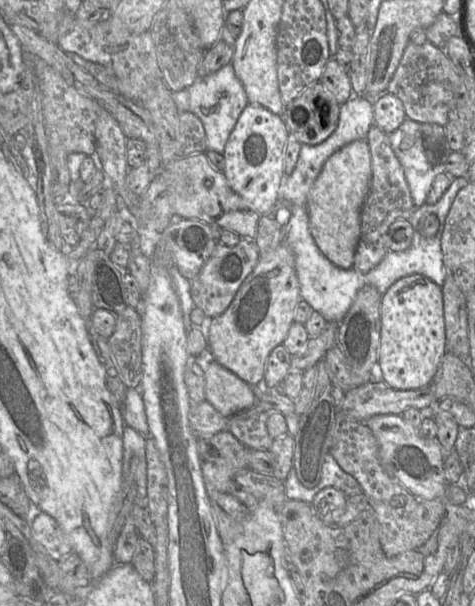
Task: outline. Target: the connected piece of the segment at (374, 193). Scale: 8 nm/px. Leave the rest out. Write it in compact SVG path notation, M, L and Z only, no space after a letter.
M372 125L366 142L370 149L372 177L369 192L361 209L361 234L352 267L361 273L368 273L387 254L386 237L390 225L400 218L408 220L416 208L403 168L391 147L388 134Z

